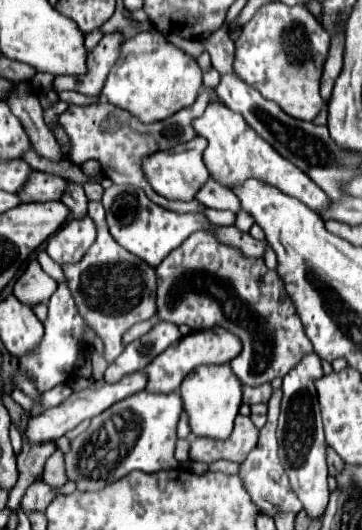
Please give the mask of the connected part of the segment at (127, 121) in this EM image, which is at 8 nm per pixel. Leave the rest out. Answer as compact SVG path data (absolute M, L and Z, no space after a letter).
M201 89L197 101L191 107L185 107L185 109L177 111L175 115L171 115L169 119L155 121L155 123L141 123L129 111L123 113L121 107L115 107L109 101L101 101L101 103L87 105L87 107L69 105L69 109L63 115L59 115L59 123L63 125L63 129L71 137L71 161L75 165L81 165L89 159L97 159L101 163L103 175L109 177L113 183L137 185L137 187L145 189L145 193L151 201L155 201L157 205L161 205L169 211L203 213L207 207L203 203L199 203L197 199L193 199L193 201L169 201L169 199L157 195L153 191L153 187L149 187L145 173L141 173L141 159L145 159L145 155L153 155L153 151L177 147L181 143L187 143L189 139L193 139L197 135L193 131L193 119L201 117L209 103L221 103L221 99L217 99L217 93L213 89Z

